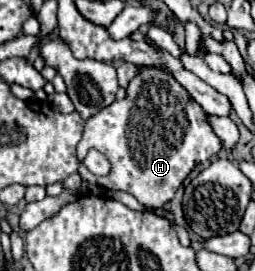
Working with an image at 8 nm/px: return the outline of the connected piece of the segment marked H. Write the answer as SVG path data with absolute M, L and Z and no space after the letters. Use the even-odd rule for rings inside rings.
M143 68L143 76L135 76L129 84L125 100L115 100L85 122L83 138L77 144L79 176L91 184L133 194L145 206L163 208L187 174L219 150L221 140L211 132L207 114L183 92L183 86L175 84L167 72ZM89 148L99 150L111 162L111 172L107 176L91 176L83 164Z

